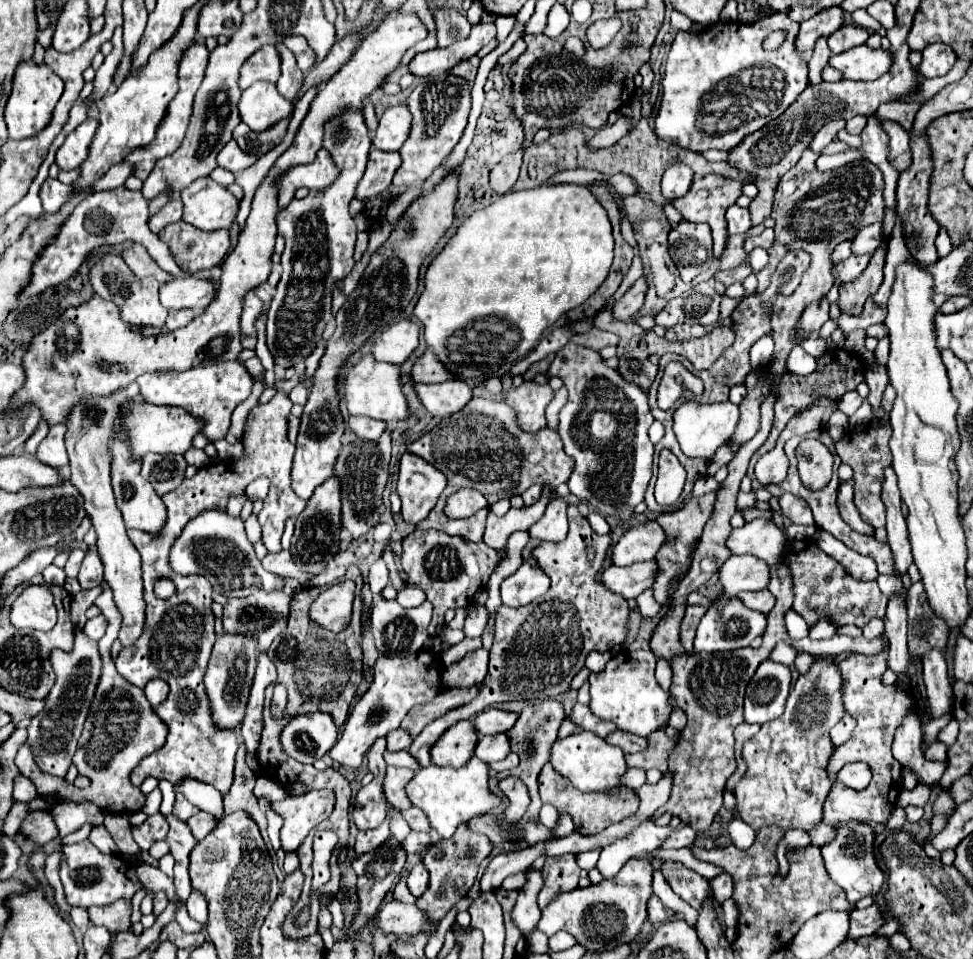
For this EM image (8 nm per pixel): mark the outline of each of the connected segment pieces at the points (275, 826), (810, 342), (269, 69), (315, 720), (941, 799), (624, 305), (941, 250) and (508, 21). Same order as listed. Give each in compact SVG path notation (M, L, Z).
M265 800L265 805L266 805L266 817L268 822L267 831L270 843L272 849L274 849L274 851L278 851L278 849L280 849L281 847L279 833L283 821L282 818L276 812L273 811L271 807L271 801Z
M806 339L800 343L812 357L820 357L820 353L826 351L826 341L822 339Z
M266 45L266 47L260 47L254 55L250 55L250 59L246 59L246 63L242 65L238 83L240 83L240 89L248 89L256 81L276 83L278 75L280 75L278 51L274 45Z
M328 713L298 715L282 731L284 753L300 763L316 763L338 739L338 725Z
M944 791L944 793L940 793L938 795L938 799L936 799L936 803L934 803L934 815L938 815L938 813L946 813L946 815L952 815L952 811L954 811L954 801L952 801L952 797Z
M640 277L630 289L628 293L614 305L614 319L616 321L630 321L642 307L644 303L644 297L646 297L646 291L648 291L648 283L646 283L646 277Z
M940 229L938 237L936 237L936 247L938 247L938 255L940 257L946 257L950 251L952 251L952 243L948 239L948 233L944 229Z
M498 17L498 19L496 19L496 27L498 27L496 39L498 39L498 43L502 43L502 41L508 37L508 33L510 33L510 29L512 29L514 23L516 23L514 17Z

